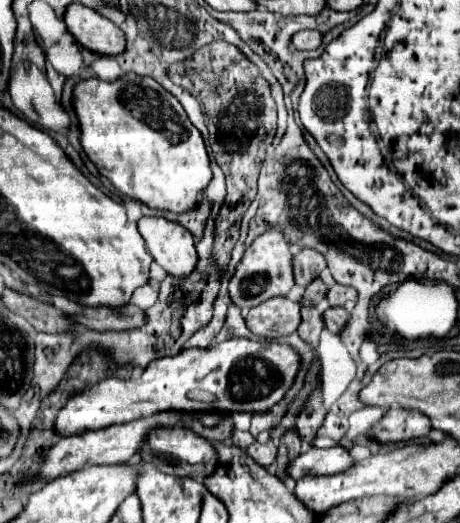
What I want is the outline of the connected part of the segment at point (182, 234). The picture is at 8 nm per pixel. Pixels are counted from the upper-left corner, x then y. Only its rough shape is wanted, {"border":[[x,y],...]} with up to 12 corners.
{"border":[[142,217],[138,229],[168,275],[196,269],[194,237],[164,217]]}

